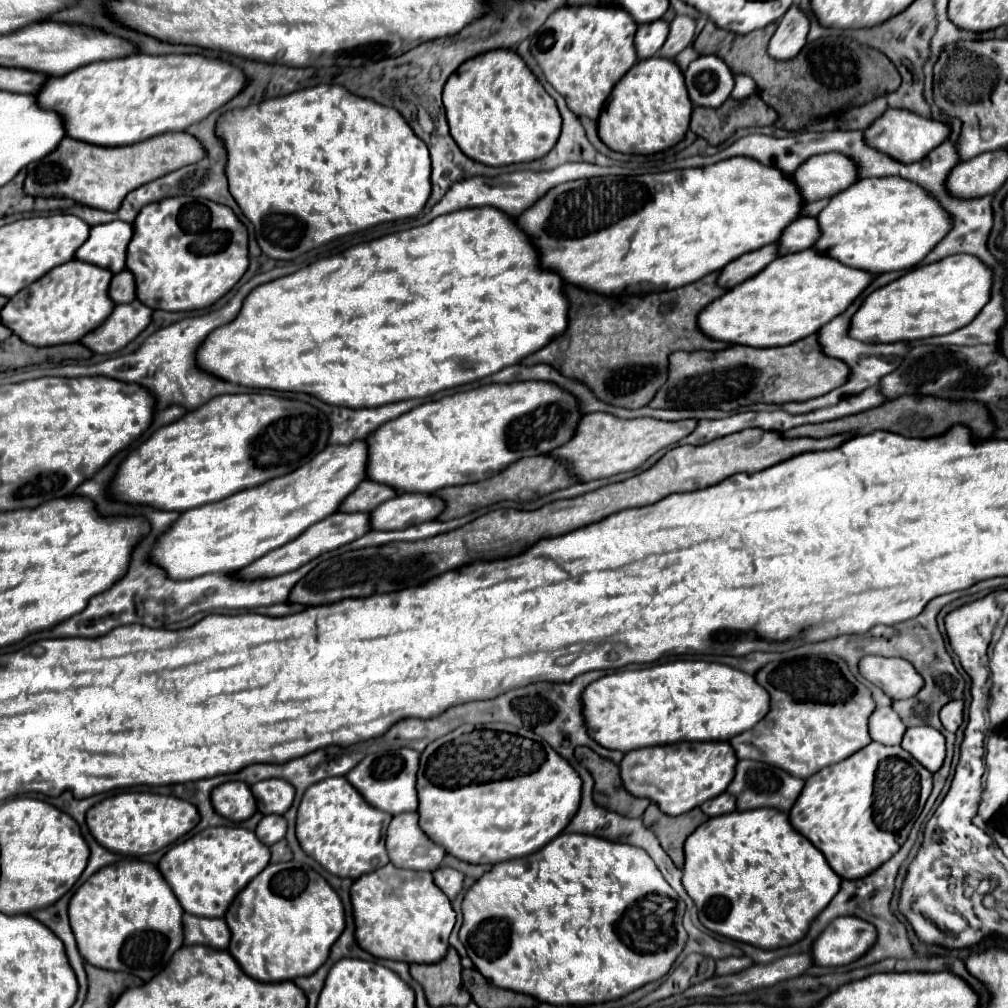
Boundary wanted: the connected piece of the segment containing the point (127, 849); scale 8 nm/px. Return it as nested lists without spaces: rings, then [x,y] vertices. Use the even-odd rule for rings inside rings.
[[[118,793],[86,813],[86,825],[92,837],[112,853],[142,857],[172,845],[178,837],[192,831],[200,821],[196,807],[174,795],[152,793]]]

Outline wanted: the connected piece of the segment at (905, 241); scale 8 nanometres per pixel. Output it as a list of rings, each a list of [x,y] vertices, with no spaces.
[[[902,177],[856,181],[840,195],[834,195],[816,221],[820,223],[820,239],[812,249],[872,275],[914,267],[952,229],[950,215],[922,187]]]

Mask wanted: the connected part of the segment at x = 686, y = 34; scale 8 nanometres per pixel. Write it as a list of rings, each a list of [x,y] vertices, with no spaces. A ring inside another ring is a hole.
[[[676,15],[674,21],[670,23],[670,35],[662,45],[662,49],[658,51],[658,55],[666,59],[674,59],[680,51],[684,51],[694,41],[694,29],[696,29],[696,21],[692,17]]]

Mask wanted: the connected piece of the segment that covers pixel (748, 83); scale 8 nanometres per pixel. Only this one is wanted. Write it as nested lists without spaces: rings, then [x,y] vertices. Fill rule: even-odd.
[[[740,75],[740,77],[734,77],[734,79],[736,79],[736,87],[732,91],[732,97],[734,99],[746,99],[748,95],[756,93],[756,83],[748,75],[744,75],[744,77]]]

